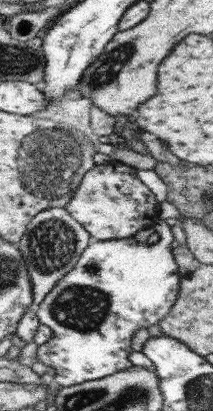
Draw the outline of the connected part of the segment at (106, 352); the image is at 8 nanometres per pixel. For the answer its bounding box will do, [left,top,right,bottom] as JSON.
[37,224,182,387]

